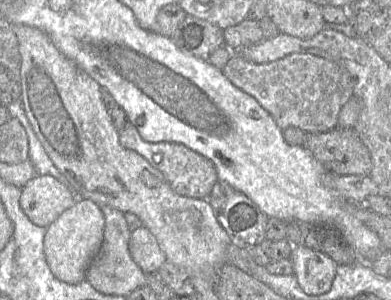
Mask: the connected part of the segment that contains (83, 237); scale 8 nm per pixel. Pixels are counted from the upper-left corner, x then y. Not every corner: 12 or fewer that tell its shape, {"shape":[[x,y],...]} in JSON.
{"shape":[[84,199],[46,229],[44,252],[62,282],[86,280],[105,229]]}

